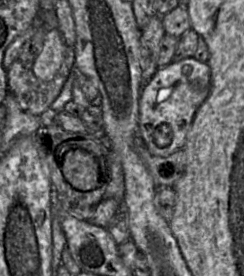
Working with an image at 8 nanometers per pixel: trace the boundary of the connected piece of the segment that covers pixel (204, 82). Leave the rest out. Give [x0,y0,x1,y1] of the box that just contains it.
[138,57,211,157]

